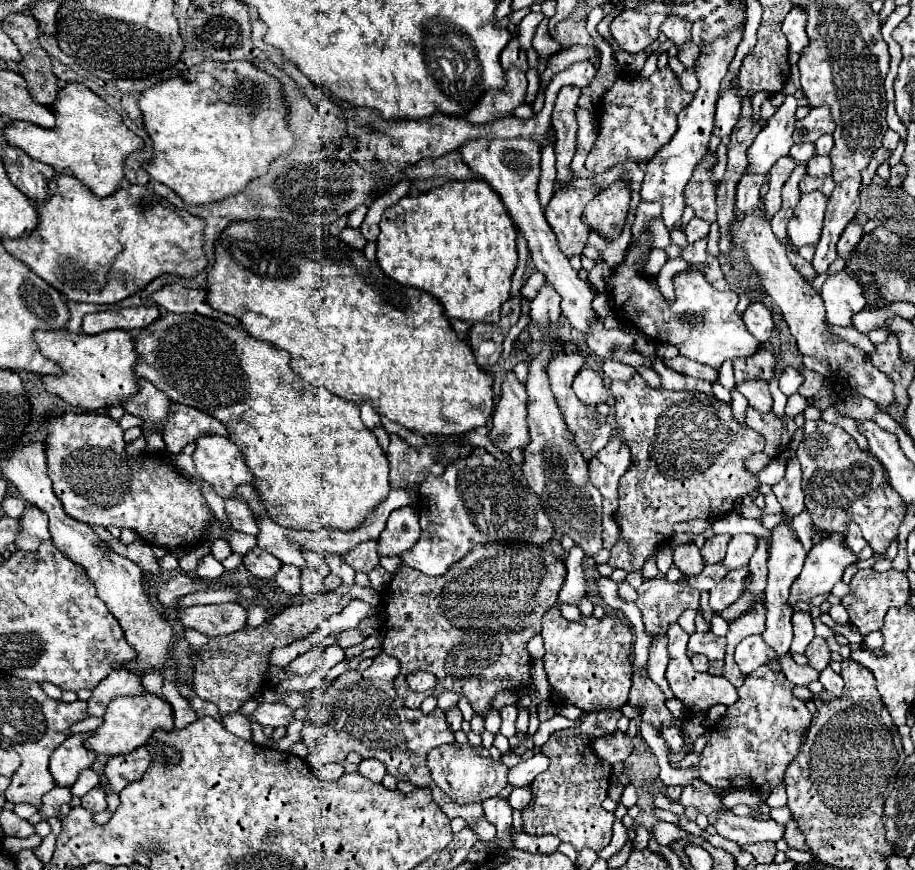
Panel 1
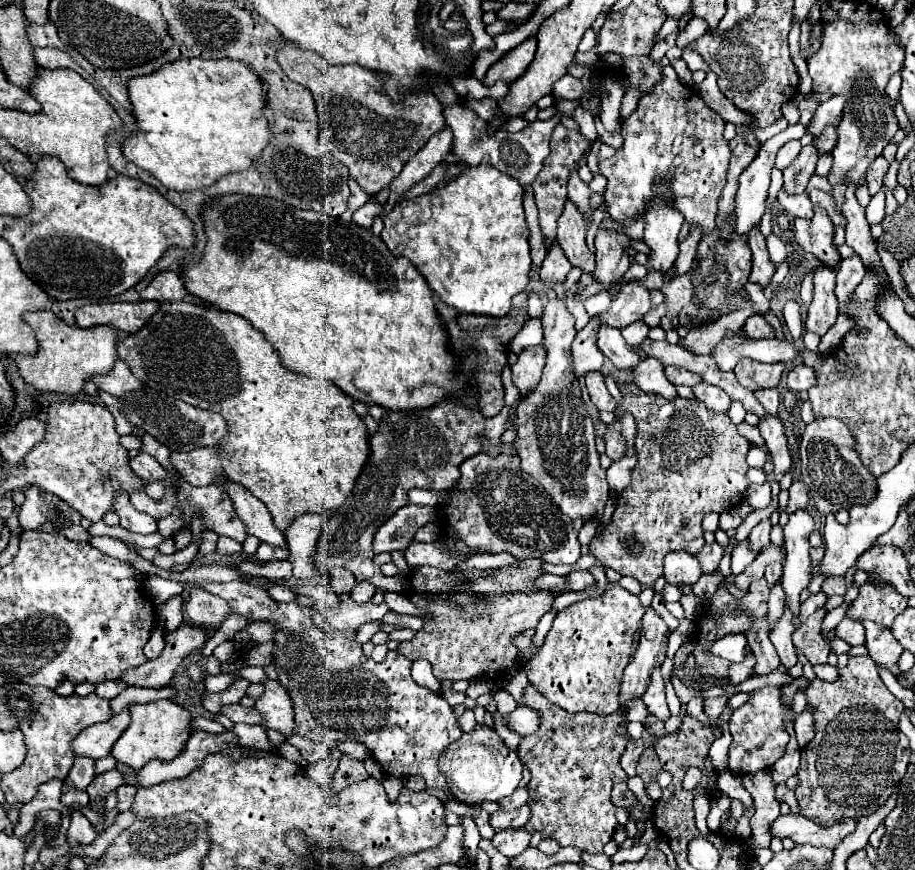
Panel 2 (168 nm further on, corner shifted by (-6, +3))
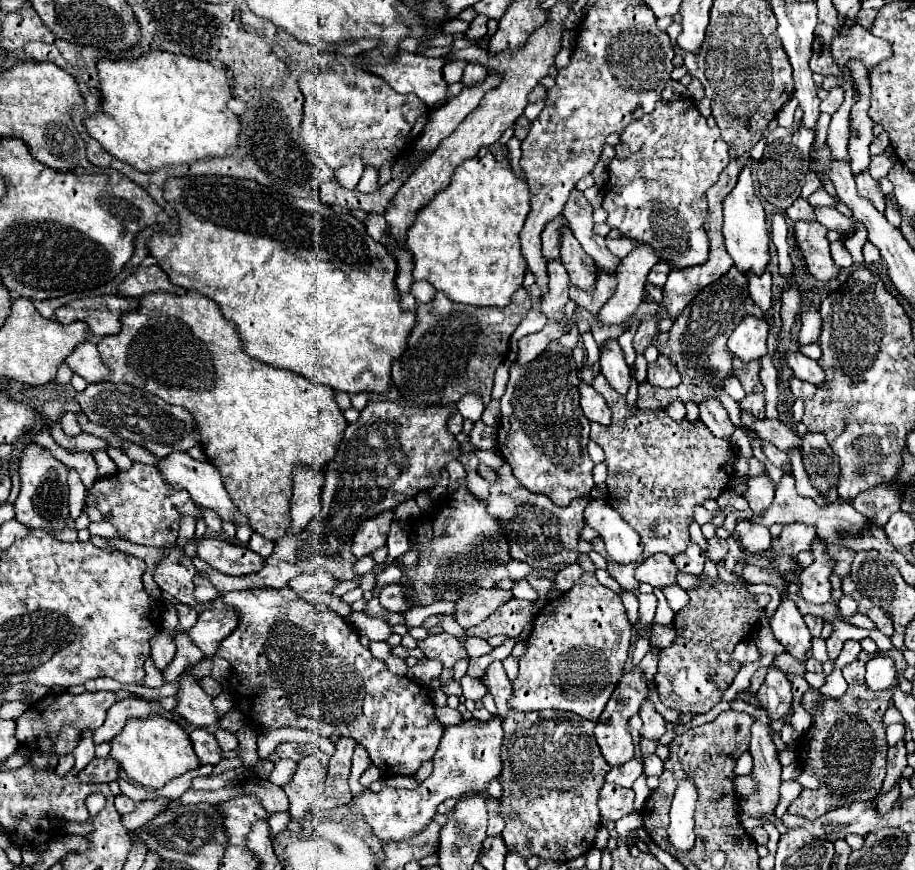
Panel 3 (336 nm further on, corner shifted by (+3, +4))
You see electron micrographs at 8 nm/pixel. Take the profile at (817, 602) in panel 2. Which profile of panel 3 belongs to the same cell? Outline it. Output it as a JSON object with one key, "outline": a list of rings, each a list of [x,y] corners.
{"outline":[[[814,538],[810,544],[814,562],[802,570],[800,580],[800,596],[810,602],[810,604],[838,604],[838,601],[833,599],[831,592],[832,586],[828,582],[828,576],[832,574],[834,568],[834,558],[826,552],[826,544],[822,538]]]}

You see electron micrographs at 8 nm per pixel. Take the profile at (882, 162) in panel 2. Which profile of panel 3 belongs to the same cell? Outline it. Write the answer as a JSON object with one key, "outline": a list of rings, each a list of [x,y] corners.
{"outline":[[[864,172],[862,176],[856,176],[856,182],[858,182],[858,194],[860,194],[862,198],[870,200],[872,206],[874,206],[878,212],[884,214],[884,210],[886,210],[886,202],[882,200],[884,196],[882,196],[882,190],[878,190],[880,186],[878,186],[878,182],[870,176],[870,172]]]}

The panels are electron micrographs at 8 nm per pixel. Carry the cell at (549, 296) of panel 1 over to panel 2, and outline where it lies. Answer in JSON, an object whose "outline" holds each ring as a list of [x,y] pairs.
{"outline":[[[553,245],[539,269],[539,277],[545,287],[553,289],[553,287],[565,283],[565,277],[569,271],[571,271],[571,263],[567,261],[567,257],[559,249],[559,245]]]}

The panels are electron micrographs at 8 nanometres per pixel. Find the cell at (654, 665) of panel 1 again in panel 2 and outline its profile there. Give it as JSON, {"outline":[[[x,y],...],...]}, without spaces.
{"outline":[[[655,667],[651,671],[651,679],[649,679],[647,691],[643,695],[643,701],[645,701],[649,713],[655,713],[661,721],[667,721],[669,709],[667,709],[667,703],[665,703],[665,681],[661,677],[659,667]]]}

